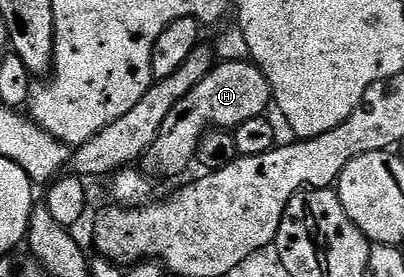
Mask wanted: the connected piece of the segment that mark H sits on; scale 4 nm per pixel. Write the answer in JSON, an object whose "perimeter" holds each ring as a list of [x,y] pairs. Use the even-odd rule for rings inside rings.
{"perimeter":[[[251,61],[220,62],[213,65],[212,71],[204,77],[202,84],[198,84],[198,88],[190,88],[190,92],[186,92],[186,96],[182,96],[182,100],[178,100],[178,104],[170,108],[170,116],[162,120],[162,128],[154,144],[150,144],[150,148],[144,153],[143,169],[149,175],[157,174],[160,178],[172,178],[175,174],[182,173],[188,165],[193,165],[198,140],[206,131],[235,131],[246,120],[261,117],[271,102],[270,84]]]}

